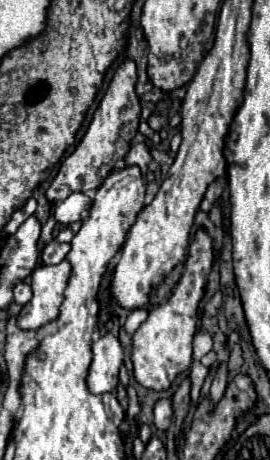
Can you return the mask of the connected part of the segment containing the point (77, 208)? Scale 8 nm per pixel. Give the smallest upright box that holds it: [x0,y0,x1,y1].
[54,192,92,226]

